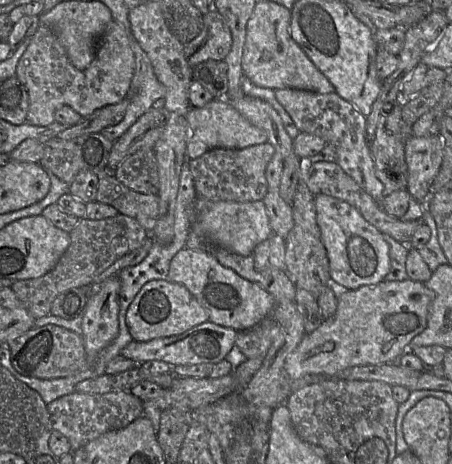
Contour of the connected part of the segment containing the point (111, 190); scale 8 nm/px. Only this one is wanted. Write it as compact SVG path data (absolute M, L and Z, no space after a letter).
M106 170L99 177L95 201L113 206L120 214L131 217L148 232L152 232L159 219L159 197L136 192Z

